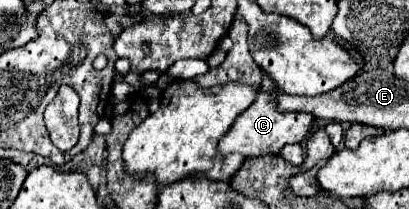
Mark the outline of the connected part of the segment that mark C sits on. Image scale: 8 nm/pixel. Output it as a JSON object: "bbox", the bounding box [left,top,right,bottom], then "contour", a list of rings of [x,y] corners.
{"bbox":[221,71,315,157],"contour":[[[263,71],[263,87],[259,89],[259,95],[255,99],[255,103],[241,113],[233,127],[229,129],[229,133],[221,139],[221,153],[241,153],[243,157],[255,157],[255,155],[269,155],[269,153],[279,153],[285,145],[289,143],[301,143],[307,133],[313,127],[315,117],[309,113],[287,113],[287,111],[279,111],[277,109],[277,87],[271,81],[271,77]]]}

